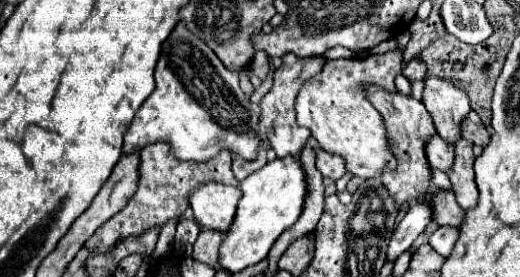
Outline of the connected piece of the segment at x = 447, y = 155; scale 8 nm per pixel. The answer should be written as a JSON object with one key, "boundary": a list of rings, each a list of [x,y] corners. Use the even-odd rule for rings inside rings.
{"boundary":[[[433,135],[427,139],[425,143],[425,155],[429,159],[429,165],[435,169],[441,169],[445,173],[449,173],[453,159],[455,159],[455,151],[453,145],[445,139],[441,139],[439,135]]]}

